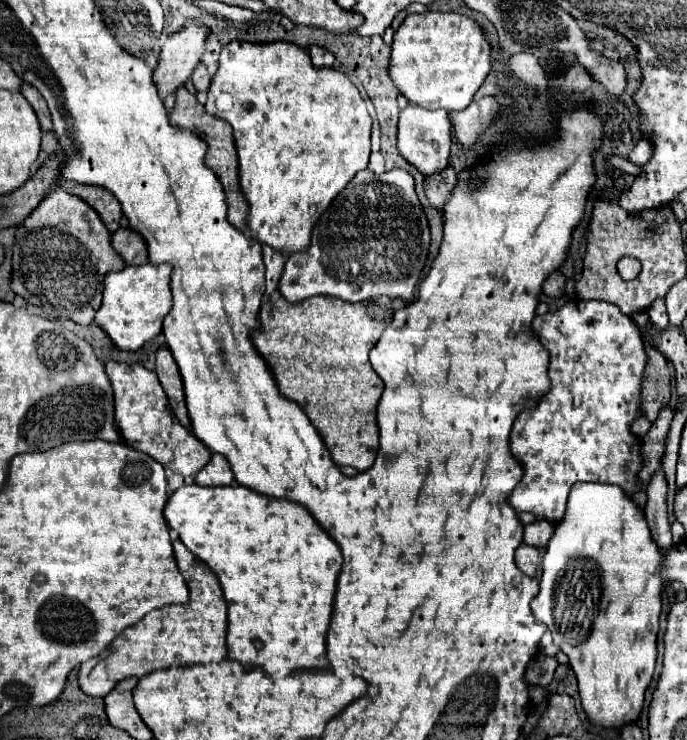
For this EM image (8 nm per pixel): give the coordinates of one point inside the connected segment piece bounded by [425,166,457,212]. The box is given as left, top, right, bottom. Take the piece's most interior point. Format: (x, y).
(437, 191)

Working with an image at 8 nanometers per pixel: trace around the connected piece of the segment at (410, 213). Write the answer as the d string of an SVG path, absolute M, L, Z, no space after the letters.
M361 170L321 214L307 252L291 254L279 292L289 302L313 296L363 302L375 296L411 302L429 252L429 224L415 194L413 176L389 170L381 176Z

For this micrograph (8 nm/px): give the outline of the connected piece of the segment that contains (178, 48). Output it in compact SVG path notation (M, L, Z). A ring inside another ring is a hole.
M187 24L165 40L153 70L153 82L161 98L173 94L191 78L191 72L201 62L207 36L209 30L205 26Z

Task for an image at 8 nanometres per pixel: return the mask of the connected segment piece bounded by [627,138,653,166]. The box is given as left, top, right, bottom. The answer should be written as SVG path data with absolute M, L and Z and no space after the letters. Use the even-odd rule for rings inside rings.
M643 138L643 140L639 140L637 142L637 146L629 152L629 156L627 156L627 160L629 162L633 162L633 164L645 164L645 160L649 160L649 148L653 148L653 144L647 144L647 140Z

